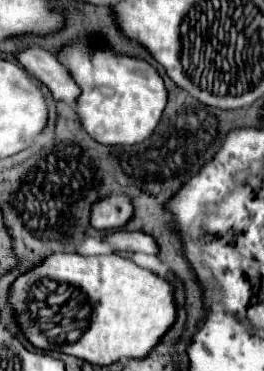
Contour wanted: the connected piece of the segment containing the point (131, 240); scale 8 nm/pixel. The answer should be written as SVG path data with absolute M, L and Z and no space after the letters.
M115 231L107 233L107 243L115 251L141 251L147 255L159 255L157 241L147 233L129 233L129 231Z

